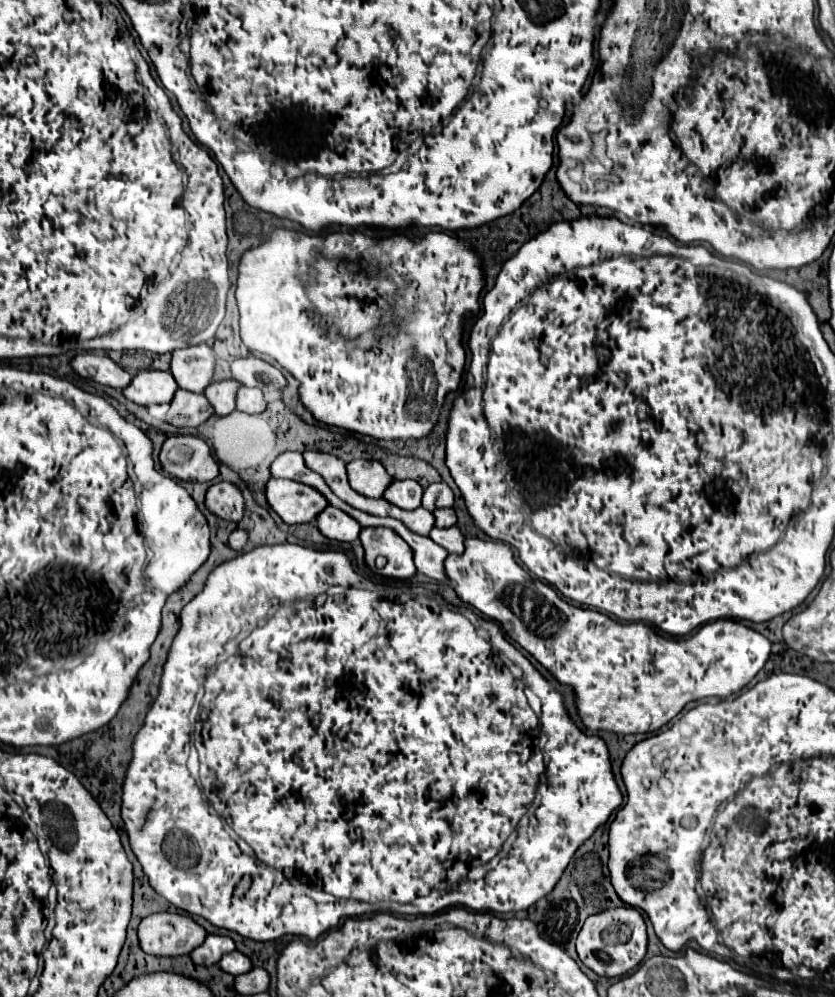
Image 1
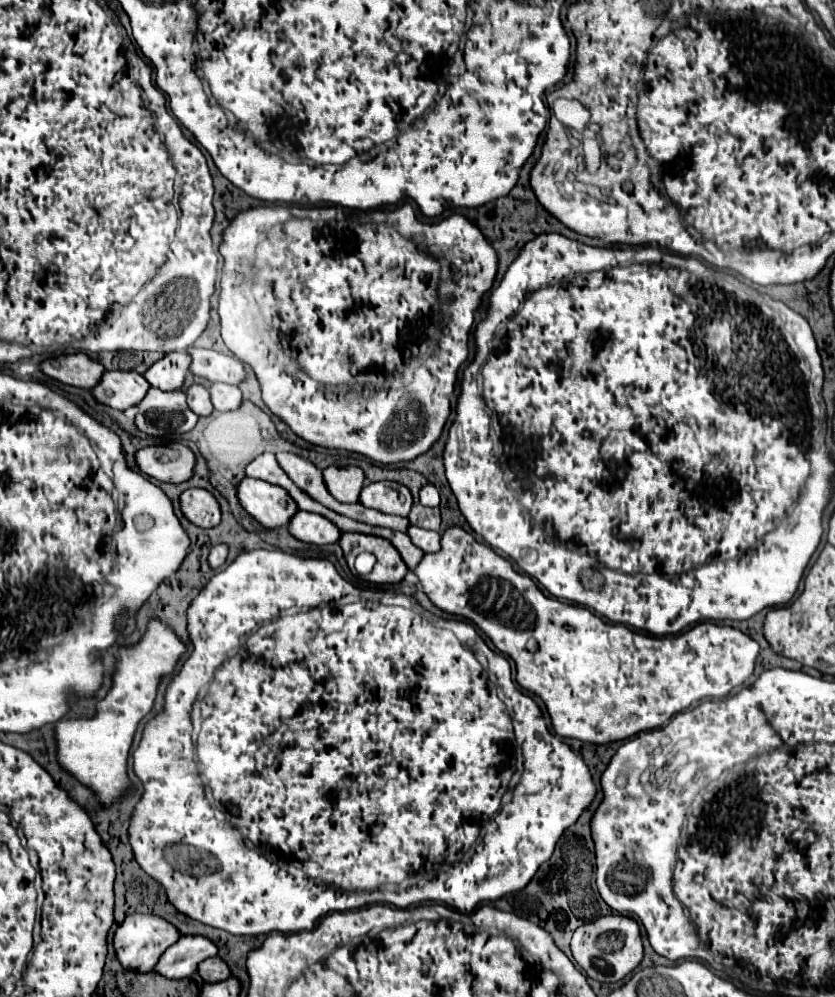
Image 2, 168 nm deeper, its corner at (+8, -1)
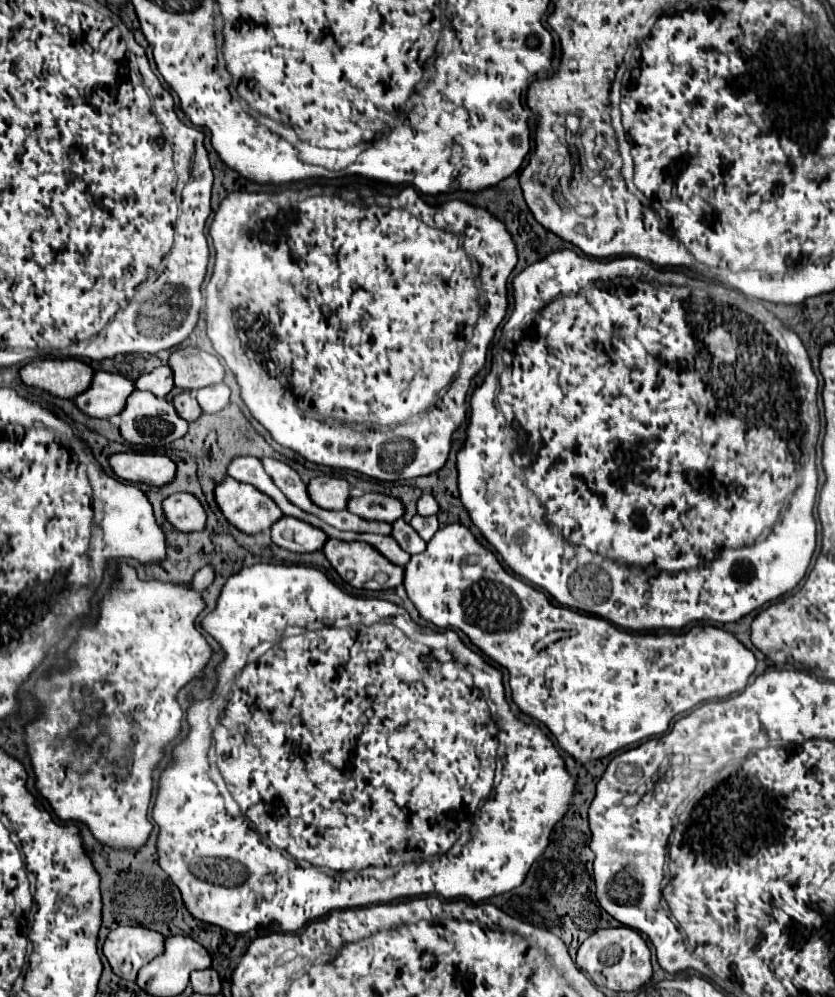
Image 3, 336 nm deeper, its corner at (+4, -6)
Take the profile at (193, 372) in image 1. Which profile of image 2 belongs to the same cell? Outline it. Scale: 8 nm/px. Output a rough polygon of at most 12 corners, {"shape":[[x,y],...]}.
{"shape":[[188,352],[162,356],[144,378],[160,390],[180,390]]}

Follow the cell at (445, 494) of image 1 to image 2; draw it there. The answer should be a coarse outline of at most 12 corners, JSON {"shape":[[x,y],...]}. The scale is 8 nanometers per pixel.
{"shape":[[426,484],[420,490],[422,506],[438,506],[440,494],[434,484]]}

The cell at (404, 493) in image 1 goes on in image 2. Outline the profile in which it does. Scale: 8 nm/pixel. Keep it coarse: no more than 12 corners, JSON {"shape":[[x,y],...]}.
{"shape":[[398,482],[362,488],[360,504],[408,516],[412,494]]}

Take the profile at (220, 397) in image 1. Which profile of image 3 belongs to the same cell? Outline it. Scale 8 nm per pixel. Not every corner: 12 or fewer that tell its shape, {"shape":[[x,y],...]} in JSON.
{"shape":[[178,393],[172,405],[184,421],[200,417],[198,401],[190,393]]}

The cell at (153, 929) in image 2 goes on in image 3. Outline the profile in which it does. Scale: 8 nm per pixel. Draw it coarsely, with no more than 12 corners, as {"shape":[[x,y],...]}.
{"shape":[[116,927],[102,951],[118,977],[162,953],[162,937],[144,927]]}

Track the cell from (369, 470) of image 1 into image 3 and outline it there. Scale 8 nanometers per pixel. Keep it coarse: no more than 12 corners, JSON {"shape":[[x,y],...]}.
{"shape":[[310,479],[306,491],[314,505],[346,509],[350,485],[344,479]]}

